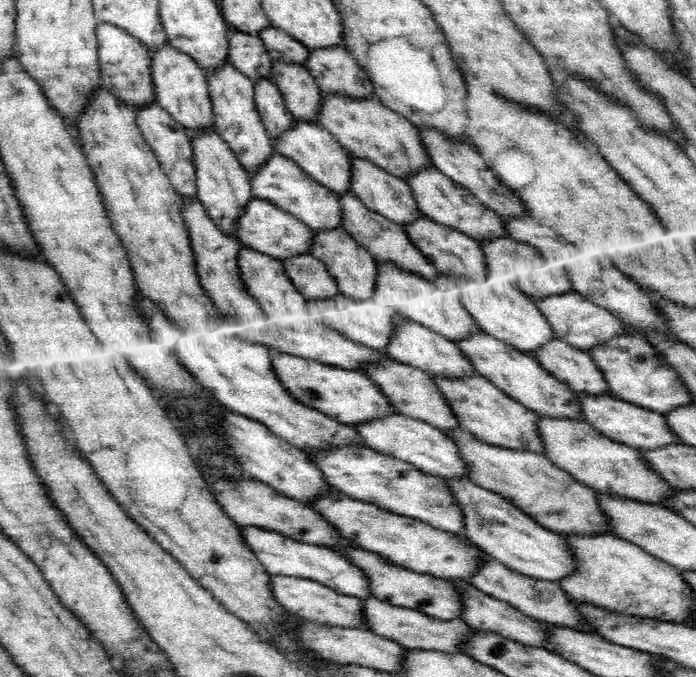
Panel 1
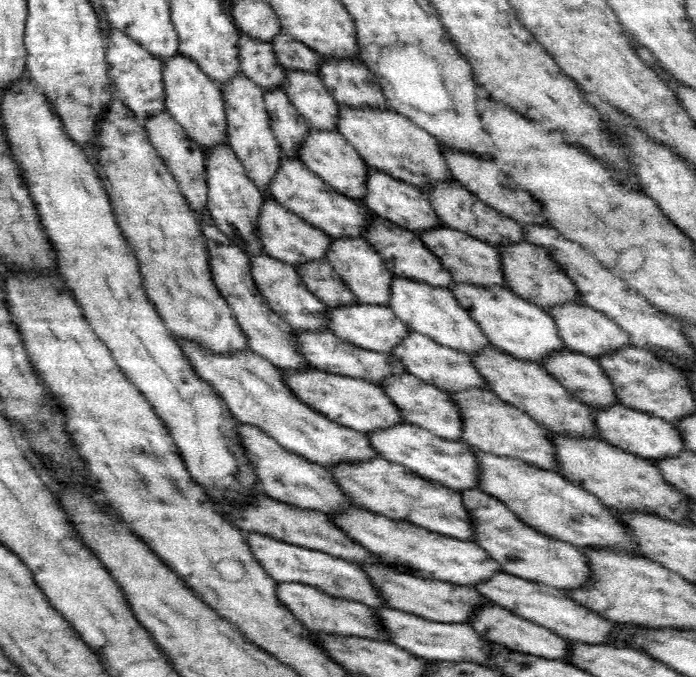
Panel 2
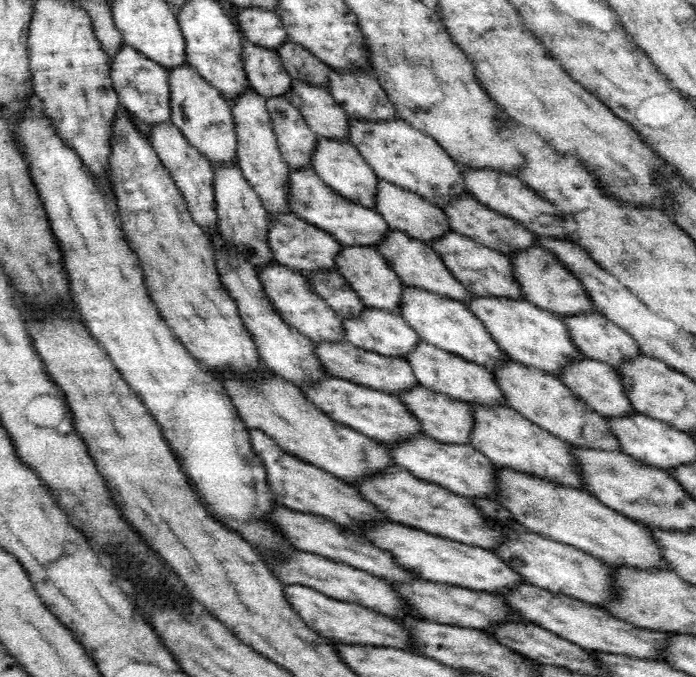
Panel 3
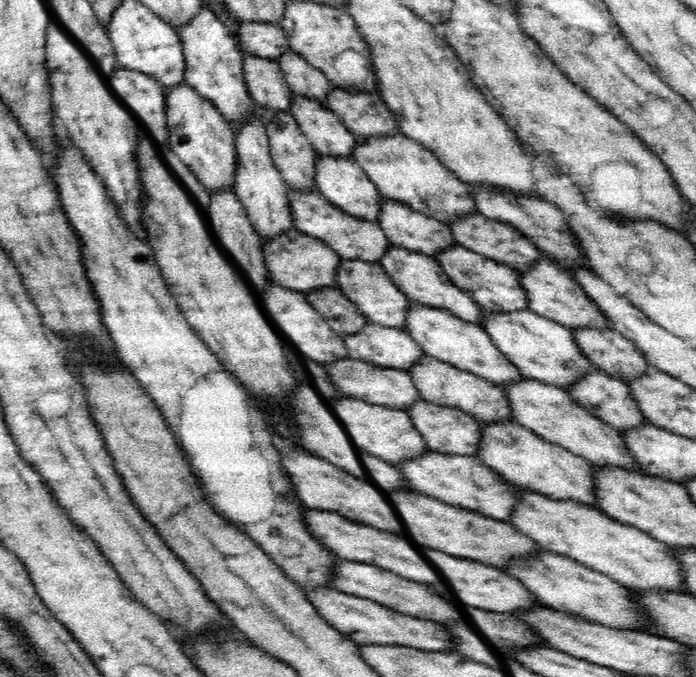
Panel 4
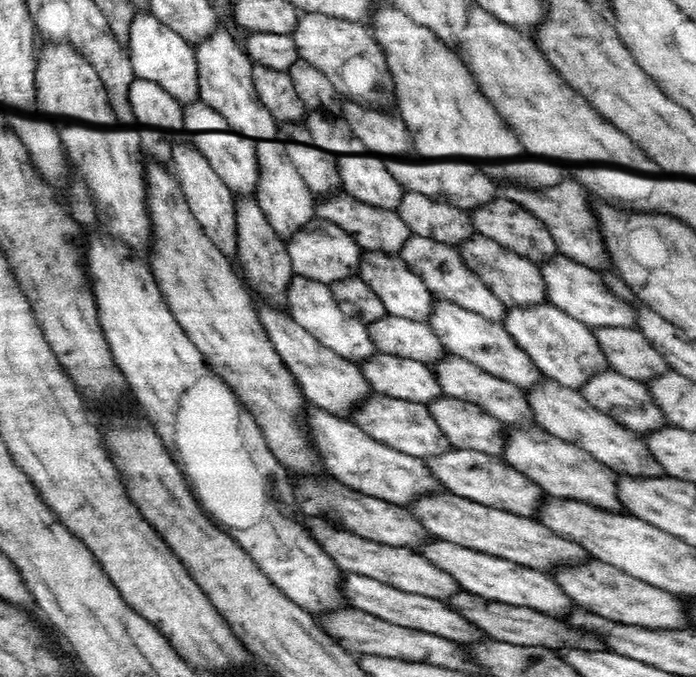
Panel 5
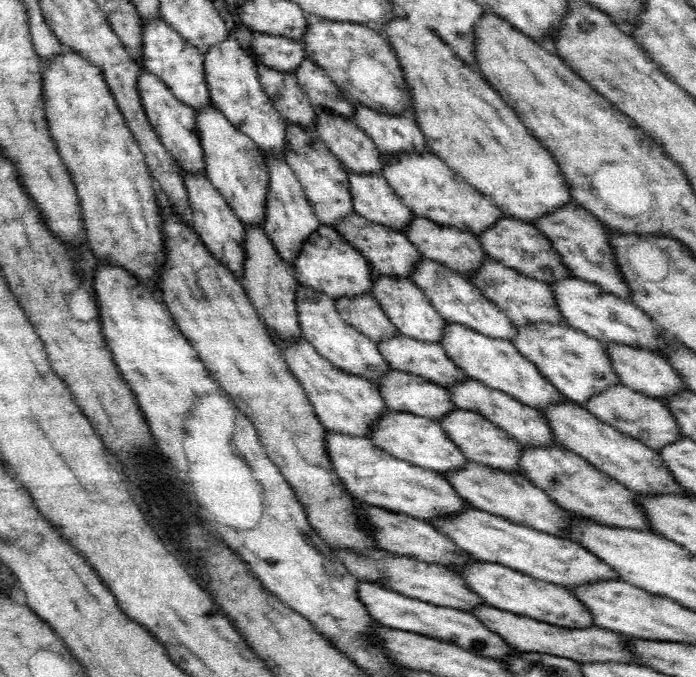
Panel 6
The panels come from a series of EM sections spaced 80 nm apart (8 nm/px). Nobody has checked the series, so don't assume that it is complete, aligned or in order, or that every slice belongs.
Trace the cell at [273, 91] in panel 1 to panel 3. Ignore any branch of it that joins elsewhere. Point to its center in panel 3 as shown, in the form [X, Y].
[297, 143]

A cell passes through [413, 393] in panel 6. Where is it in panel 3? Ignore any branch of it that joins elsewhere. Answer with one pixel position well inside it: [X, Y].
[392, 376]

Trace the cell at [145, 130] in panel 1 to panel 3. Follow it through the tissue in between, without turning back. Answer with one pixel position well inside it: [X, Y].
[194, 175]

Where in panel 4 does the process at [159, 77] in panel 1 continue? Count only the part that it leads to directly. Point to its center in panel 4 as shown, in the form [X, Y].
[198, 133]

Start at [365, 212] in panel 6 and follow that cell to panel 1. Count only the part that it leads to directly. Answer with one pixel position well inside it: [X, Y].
[318, 154]

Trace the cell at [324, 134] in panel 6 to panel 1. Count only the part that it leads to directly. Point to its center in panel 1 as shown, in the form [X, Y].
[303, 97]

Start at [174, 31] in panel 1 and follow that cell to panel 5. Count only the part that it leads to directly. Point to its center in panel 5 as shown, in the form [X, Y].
[226, 84]

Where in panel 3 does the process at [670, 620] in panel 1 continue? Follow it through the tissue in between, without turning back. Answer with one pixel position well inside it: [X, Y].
[662, 602]

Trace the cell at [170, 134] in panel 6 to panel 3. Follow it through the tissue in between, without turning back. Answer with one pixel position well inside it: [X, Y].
[143, 87]

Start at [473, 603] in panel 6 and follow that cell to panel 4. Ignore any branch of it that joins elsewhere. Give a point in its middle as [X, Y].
[359, 544]

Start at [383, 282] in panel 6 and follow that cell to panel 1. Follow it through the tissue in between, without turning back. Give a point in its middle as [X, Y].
[355, 269]

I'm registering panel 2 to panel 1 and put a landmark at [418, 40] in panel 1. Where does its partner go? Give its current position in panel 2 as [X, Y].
[423, 39]

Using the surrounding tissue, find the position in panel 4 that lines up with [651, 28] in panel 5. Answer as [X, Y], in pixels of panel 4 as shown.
[649, 17]

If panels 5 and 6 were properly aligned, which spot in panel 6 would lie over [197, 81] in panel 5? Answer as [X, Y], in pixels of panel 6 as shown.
[198, 72]

